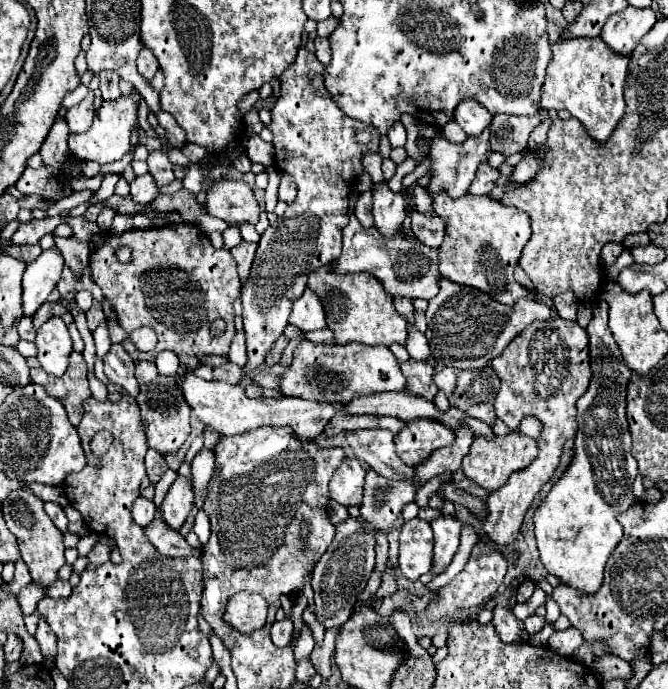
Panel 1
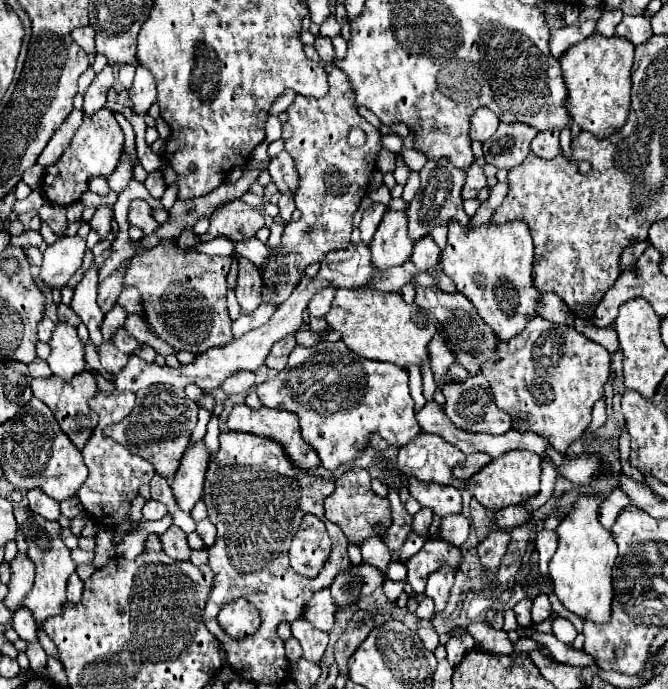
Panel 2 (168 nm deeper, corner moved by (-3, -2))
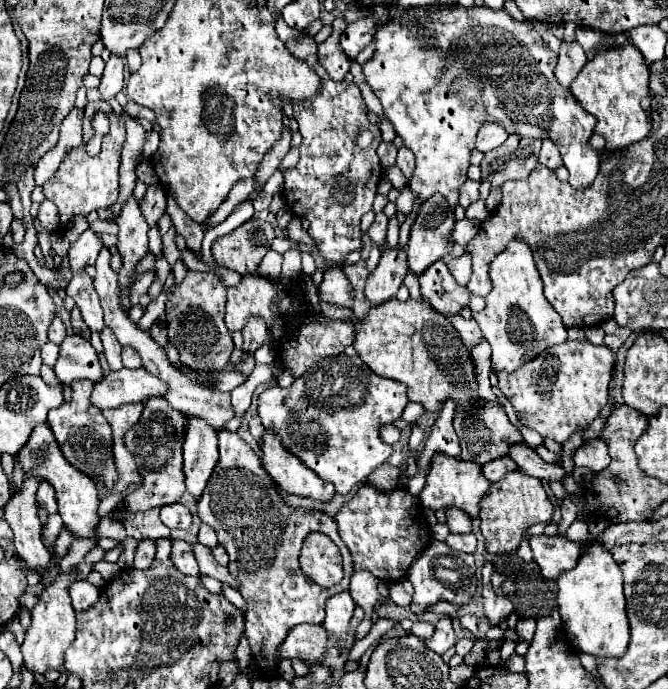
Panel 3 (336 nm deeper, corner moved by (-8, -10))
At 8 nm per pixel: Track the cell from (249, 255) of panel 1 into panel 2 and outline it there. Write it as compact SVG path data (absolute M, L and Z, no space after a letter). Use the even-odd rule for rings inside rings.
M237 255L237 265L239 265L239 279L237 279L237 287L235 287L235 295L237 301L243 309L243 313L251 313L259 307L261 299L261 275L255 267L255 263L251 263L249 259Z

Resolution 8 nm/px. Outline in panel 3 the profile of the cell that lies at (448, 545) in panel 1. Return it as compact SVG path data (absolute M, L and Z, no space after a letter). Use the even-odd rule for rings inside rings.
M442 617L438 623L436 623L436 629L434 629L434 635L430 639L422 639L426 643L426 647L430 647L434 653L442 655L446 653L450 647L454 647L456 643L456 637L454 637L454 629L452 629L452 621L450 617Z

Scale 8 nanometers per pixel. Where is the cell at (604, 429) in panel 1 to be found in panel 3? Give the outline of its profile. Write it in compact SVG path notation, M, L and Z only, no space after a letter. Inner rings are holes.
M594 541L582 553L578 565L558 577L558 609L566 631L576 639L578 651L590 653L594 657L622 657L626 653L626 647L630 643L630 623L626 617L626 599L622 593L622 571L618 569L610 551L606 551L600 543Z

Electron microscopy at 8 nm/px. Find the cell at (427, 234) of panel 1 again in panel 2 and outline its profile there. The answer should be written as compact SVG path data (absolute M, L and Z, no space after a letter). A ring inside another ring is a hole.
M425 237L425 239L421 239L421 243L415 243L411 261L417 265L417 271L425 271L425 269L433 267L439 261L439 247L437 247L435 239Z

